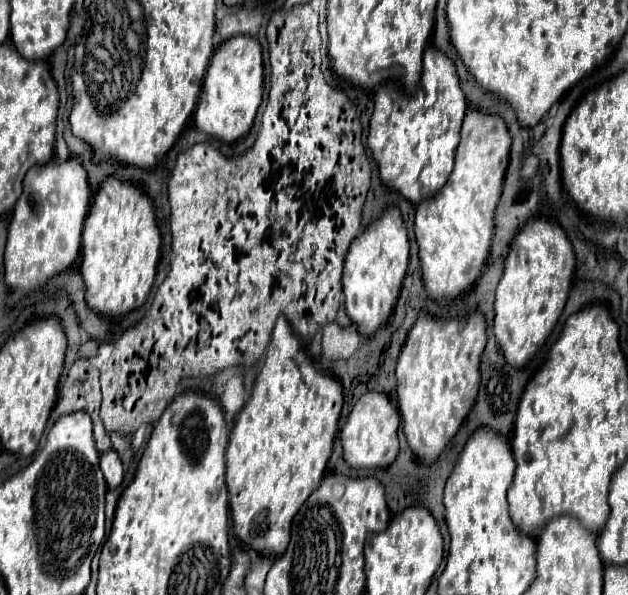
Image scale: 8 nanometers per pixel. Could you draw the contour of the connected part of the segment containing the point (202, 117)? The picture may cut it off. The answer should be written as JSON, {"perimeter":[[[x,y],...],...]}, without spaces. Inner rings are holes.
{"perimeter":[[[235,35],[219,45],[205,73],[195,111],[195,125],[221,141],[235,141],[249,133],[263,95],[263,57],[261,45],[251,35]]]}

